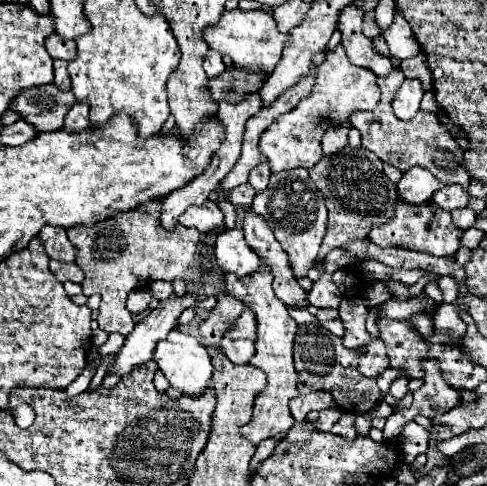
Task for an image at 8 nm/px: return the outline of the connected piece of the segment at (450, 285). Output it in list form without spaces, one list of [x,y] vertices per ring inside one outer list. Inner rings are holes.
[[[443,276],[438,281],[440,289],[443,293],[443,302],[452,303],[458,296],[458,285],[456,280],[450,276]]]

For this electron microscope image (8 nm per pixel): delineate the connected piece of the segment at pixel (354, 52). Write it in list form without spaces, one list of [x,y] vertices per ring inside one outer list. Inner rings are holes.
[[[356,1],[354,5],[348,5],[348,9],[344,9],[344,13],[340,15],[340,23],[338,23],[342,31],[342,45],[354,65],[368,67],[378,77],[386,77],[394,69],[392,59],[372,49],[372,43],[370,43],[372,39],[368,39],[362,33],[362,17],[364,17],[362,1]]]

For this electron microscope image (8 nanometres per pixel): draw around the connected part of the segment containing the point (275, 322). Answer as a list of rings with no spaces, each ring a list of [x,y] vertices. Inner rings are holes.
[[[264,265],[260,267],[258,273],[252,273],[248,277],[236,277],[232,273],[226,273],[226,291],[232,297],[240,299],[246,307],[250,307],[256,313],[256,321],[258,321],[256,347],[262,347],[262,349],[256,353],[256,357],[250,359],[250,365],[260,367],[268,375],[268,387],[256,397],[252,421],[242,425],[240,433],[252,445],[260,445],[268,437],[288,433],[290,427],[294,425],[294,417],[288,409],[288,401],[298,395],[298,389],[296,389],[298,375],[296,375],[294,361],[292,361],[292,343],[294,343],[294,335],[298,331],[298,325],[288,315],[286,305],[274,295],[274,291],[272,291],[272,273]]]

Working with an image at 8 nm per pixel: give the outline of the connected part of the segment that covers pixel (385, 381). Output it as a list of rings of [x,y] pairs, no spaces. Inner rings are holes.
[[[388,367],[386,373],[380,373],[380,377],[378,377],[378,387],[380,387],[382,395],[386,395],[388,389],[390,389],[390,385],[392,385],[392,381],[394,381],[396,377],[402,377],[402,375],[406,375],[406,373],[400,371],[400,369],[394,369],[394,367]]]

